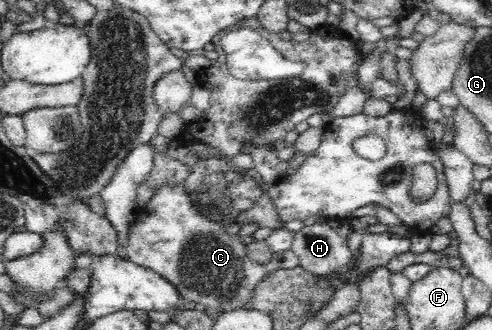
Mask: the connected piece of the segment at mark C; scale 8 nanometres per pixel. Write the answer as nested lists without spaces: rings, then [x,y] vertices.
[[[183,182],[179,185],[167,184],[157,188],[156,190],[153,190],[153,196],[148,203],[149,204],[147,204],[147,206],[145,206],[143,209],[138,209],[136,212],[136,221],[131,225],[131,230],[129,230],[129,238],[127,238],[126,256],[131,262],[135,263],[136,266],[159,273],[159,276],[165,277],[167,281],[171,281],[171,283],[175,284],[177,291],[179,291],[179,295],[181,295],[181,298],[184,298],[185,301],[194,301],[194,303],[196,303],[201,309],[221,309],[221,312],[231,309],[238,309],[241,307],[244,308],[244,304],[252,296],[252,290],[255,288],[255,285],[263,277],[266,277],[269,273],[273,272],[274,267],[271,263],[259,264],[254,260],[249,260],[249,258],[245,256],[245,247],[247,244],[241,240],[242,238],[238,237],[238,233],[229,234],[225,230],[227,226],[221,225],[221,223],[211,223],[211,220],[205,219],[201,213],[196,212],[195,207],[192,206],[192,202],[190,202],[188,192],[184,189]]]

